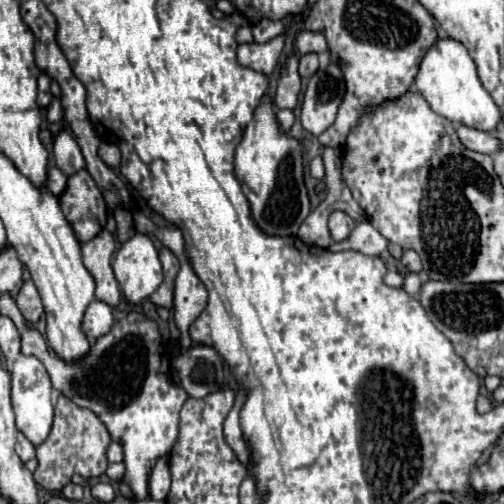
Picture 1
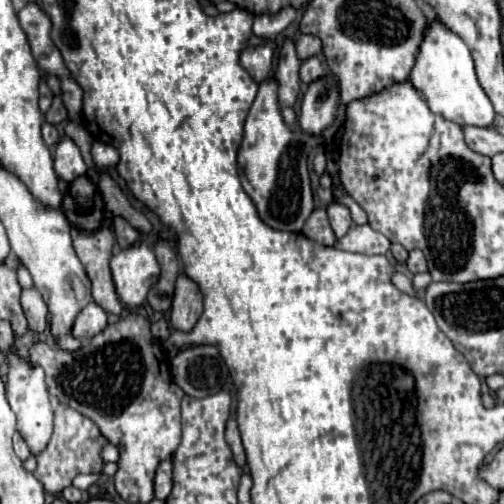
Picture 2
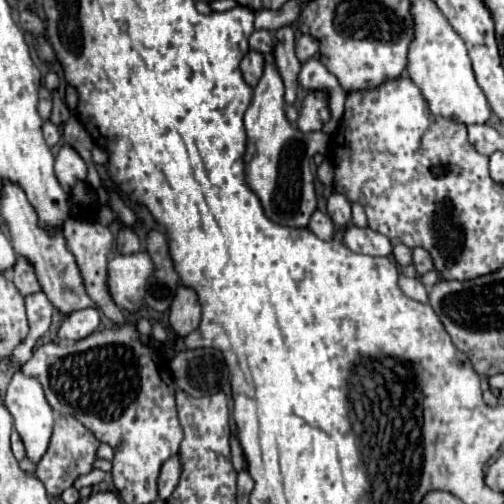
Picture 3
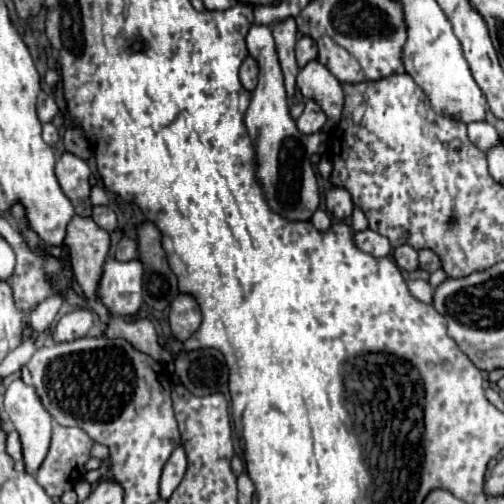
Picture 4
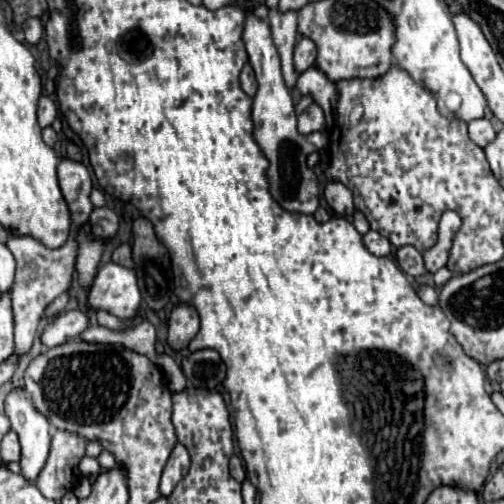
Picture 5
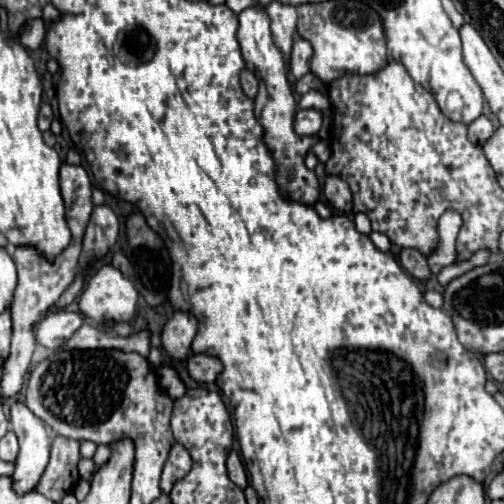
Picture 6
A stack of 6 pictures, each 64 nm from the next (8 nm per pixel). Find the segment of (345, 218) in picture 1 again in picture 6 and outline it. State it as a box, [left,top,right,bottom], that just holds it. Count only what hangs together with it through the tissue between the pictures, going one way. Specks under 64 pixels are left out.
[324,176,352,214]

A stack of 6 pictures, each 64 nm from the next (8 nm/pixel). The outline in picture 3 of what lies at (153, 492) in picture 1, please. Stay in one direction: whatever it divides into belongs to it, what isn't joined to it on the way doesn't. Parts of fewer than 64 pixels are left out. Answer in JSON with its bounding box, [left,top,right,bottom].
[158,454,182,492]

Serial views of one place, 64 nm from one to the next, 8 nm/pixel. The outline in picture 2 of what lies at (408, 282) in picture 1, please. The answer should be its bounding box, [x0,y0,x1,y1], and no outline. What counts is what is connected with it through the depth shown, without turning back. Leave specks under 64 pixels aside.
[412,272,432,294]

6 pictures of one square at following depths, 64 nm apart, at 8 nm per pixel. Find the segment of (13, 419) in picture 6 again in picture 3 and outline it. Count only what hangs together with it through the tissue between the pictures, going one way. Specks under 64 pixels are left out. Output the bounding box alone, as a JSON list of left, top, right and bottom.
[4,370,54,464]

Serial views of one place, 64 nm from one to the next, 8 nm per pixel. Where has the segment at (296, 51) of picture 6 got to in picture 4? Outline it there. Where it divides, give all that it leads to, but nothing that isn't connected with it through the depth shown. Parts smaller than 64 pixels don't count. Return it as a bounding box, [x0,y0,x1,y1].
[296,36,318,68]

